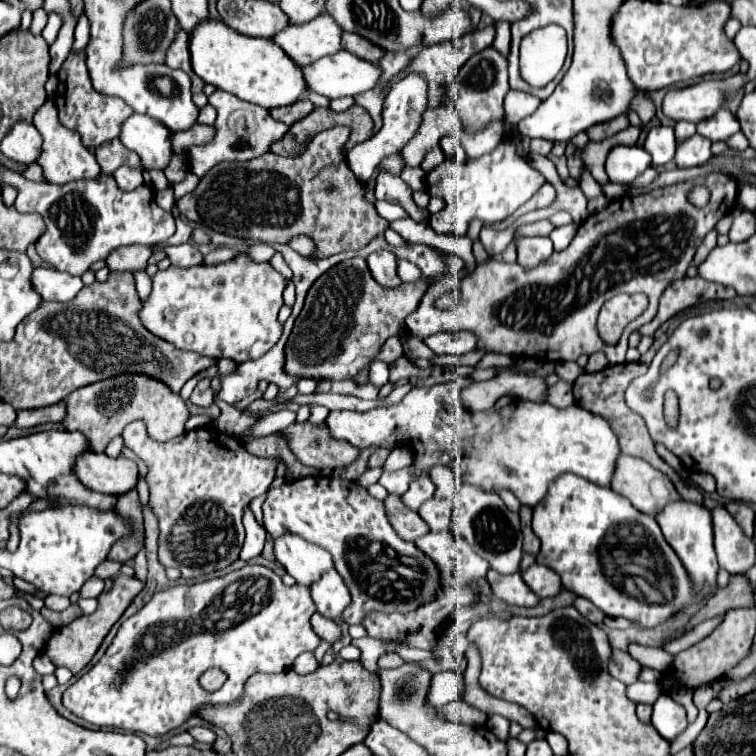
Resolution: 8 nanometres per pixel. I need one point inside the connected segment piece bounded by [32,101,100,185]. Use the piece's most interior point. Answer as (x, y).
(63, 159)

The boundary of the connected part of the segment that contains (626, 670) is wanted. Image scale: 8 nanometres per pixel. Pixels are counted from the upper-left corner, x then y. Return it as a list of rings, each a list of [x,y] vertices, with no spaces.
[[[612,649],[612,663],[610,663],[612,677],[630,685],[630,683],[638,681],[638,673],[640,673],[640,663],[636,659],[632,659],[630,653],[620,651],[620,649]]]

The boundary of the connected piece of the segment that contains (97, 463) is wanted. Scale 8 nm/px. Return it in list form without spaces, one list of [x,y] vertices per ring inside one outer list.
[[[88,453],[76,459],[76,479],[92,491],[122,495],[136,487],[138,469],[134,461],[124,457],[110,459],[104,453]]]

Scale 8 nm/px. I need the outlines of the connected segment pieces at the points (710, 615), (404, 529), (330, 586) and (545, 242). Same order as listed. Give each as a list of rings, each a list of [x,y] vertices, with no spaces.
[[[730,575],[730,583],[726,587],[716,589],[716,593],[708,599],[708,603],[690,619],[684,633],[706,619],[714,619],[726,613],[730,607],[754,607],[752,595],[754,595],[754,589],[746,575]]]
[[[388,495],[384,499],[384,507],[388,511],[388,519],[390,519],[394,531],[404,541],[416,541],[418,537],[422,537],[422,535],[428,533],[428,525],[420,519],[418,513],[410,511],[408,507],[404,507],[404,503],[400,501],[400,497]]]
[[[336,569],[324,571],[324,575],[320,575],[320,579],[310,585],[310,595],[316,605],[316,611],[334,621],[340,619],[342,611],[350,603],[348,587]]]
[[[522,237],[518,243],[518,263],[522,267],[536,267],[552,255],[550,237]]]

